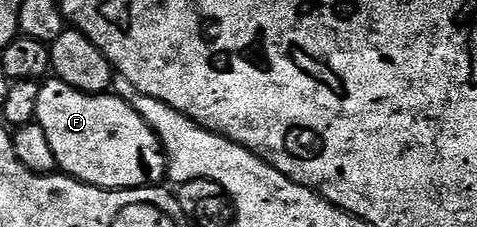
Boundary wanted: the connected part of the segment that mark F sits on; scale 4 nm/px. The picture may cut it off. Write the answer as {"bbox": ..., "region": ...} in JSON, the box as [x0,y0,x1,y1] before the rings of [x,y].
{"bbox":[35,77,166,191],"region":[[[49,77],[41,83],[39,109],[35,120],[47,133],[47,141],[55,153],[58,168],[70,179],[77,179],[92,187],[102,187],[105,191],[128,191],[131,187],[148,187],[166,182],[165,150],[156,133],[123,101],[112,93],[88,95],[61,79]]]}

